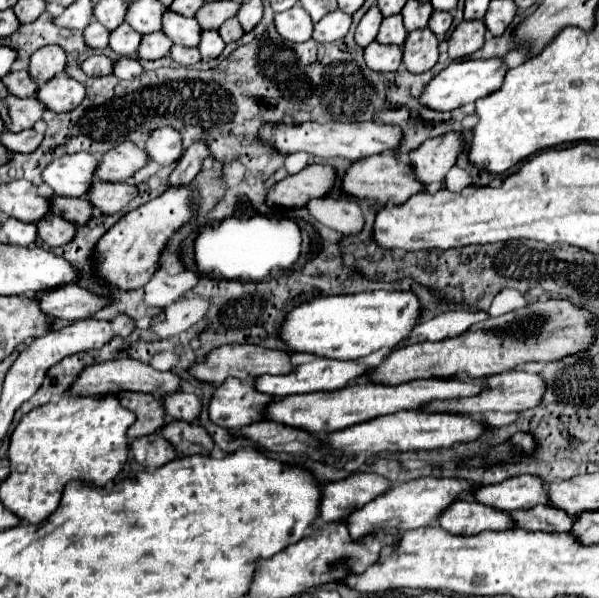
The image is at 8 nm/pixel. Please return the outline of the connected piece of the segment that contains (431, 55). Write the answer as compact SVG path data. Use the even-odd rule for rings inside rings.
M428 27L408 33L402 49L404 49L402 61L410 73L424 73L432 69L438 61L438 39Z

